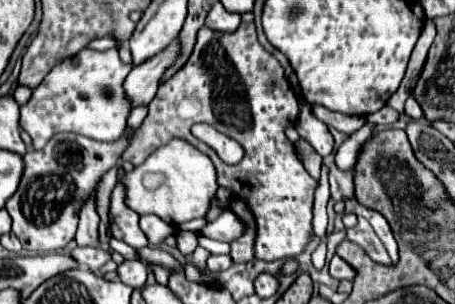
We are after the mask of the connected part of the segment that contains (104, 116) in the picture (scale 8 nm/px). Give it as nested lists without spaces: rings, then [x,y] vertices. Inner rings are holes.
[[[83,49],[75,57],[69,57],[55,65],[51,73],[41,81],[37,89],[33,89],[31,99],[21,105],[21,129],[29,133],[33,141],[33,149],[41,149],[51,135],[55,133],[79,133],[95,141],[117,141],[125,129],[127,117],[129,117],[129,105],[125,101],[123,93],[123,79],[131,71],[131,65],[125,65],[119,59],[117,49],[107,49],[107,51],[91,51]]]

